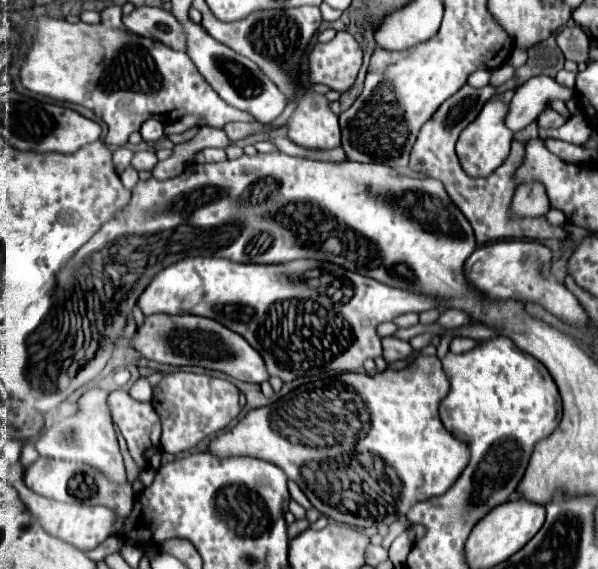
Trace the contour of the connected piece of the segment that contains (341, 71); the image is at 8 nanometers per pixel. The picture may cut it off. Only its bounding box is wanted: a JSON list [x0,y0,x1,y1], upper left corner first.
[308,32,363,94]

